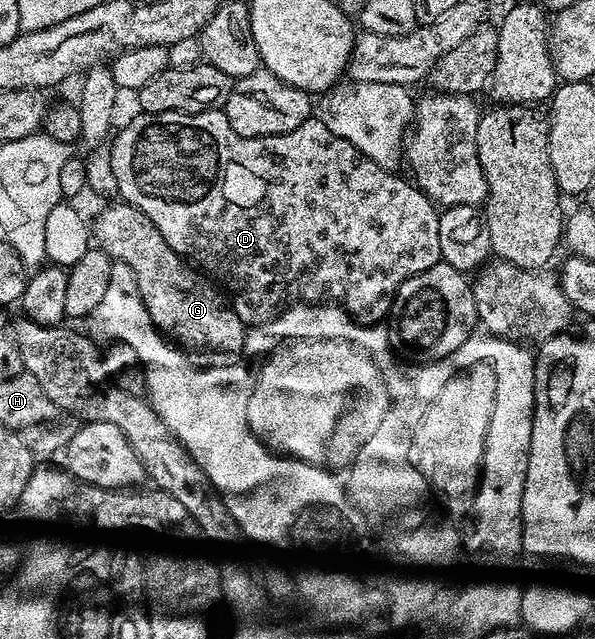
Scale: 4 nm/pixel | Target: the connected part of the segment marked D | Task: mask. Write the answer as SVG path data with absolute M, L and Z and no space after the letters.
M224 111L211 112L164 112L151 114L141 112L134 120L129 120L121 129L116 129L109 148L109 168L117 183L117 192L124 203L135 206L155 222L155 230L167 238L167 246L175 250L186 261L192 262L202 273L208 274L228 295L235 314L246 326L266 324L299 303L315 304L332 302L345 309L354 320L361 324L379 324L388 317L389 307L397 296L397 287L408 278L442 263L439 250L439 208L429 197L421 193L416 184L396 176L396 171L381 168L371 158L364 156L351 142L331 134L327 126L316 118L304 120L295 130L278 136L256 136L243 138L231 130Z

